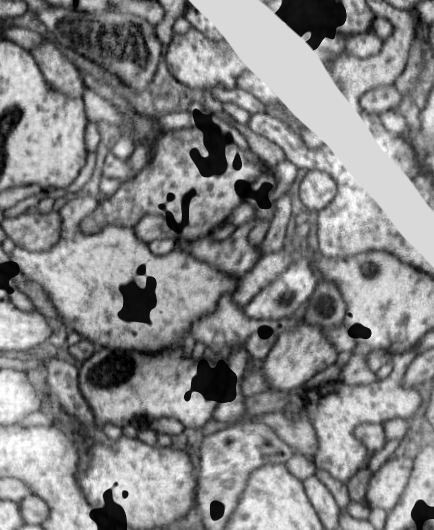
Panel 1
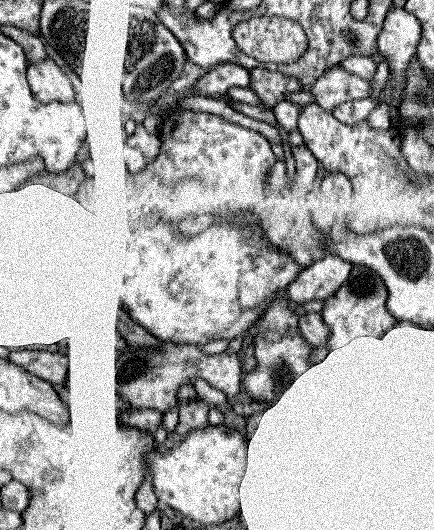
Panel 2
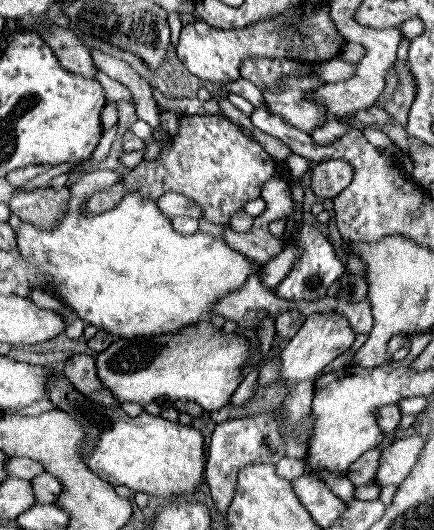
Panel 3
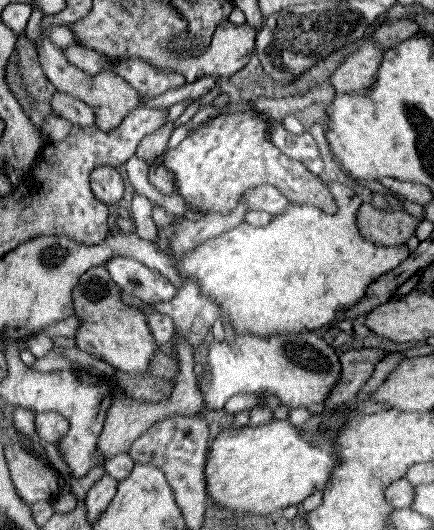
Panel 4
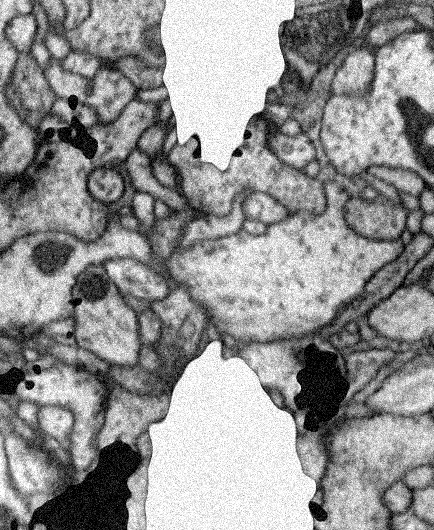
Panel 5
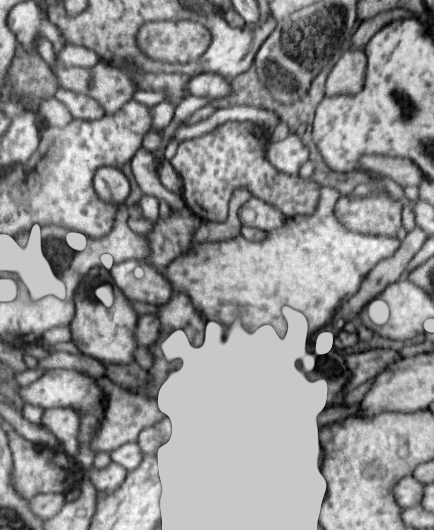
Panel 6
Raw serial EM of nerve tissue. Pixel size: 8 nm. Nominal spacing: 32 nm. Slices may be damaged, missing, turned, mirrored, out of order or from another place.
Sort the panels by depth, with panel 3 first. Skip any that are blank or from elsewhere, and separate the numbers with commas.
3, 1, 4, 5, 6, 2

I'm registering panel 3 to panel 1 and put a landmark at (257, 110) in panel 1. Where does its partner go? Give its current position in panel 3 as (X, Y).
(262, 104)

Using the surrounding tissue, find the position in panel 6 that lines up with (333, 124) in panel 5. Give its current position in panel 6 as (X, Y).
(326, 122)

